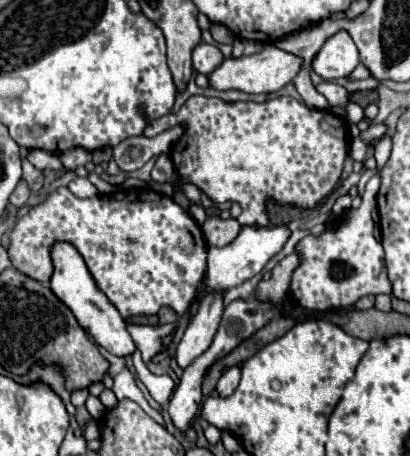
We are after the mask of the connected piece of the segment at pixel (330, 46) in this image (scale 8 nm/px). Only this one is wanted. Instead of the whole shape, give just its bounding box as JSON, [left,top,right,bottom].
[313,32,359,80]

